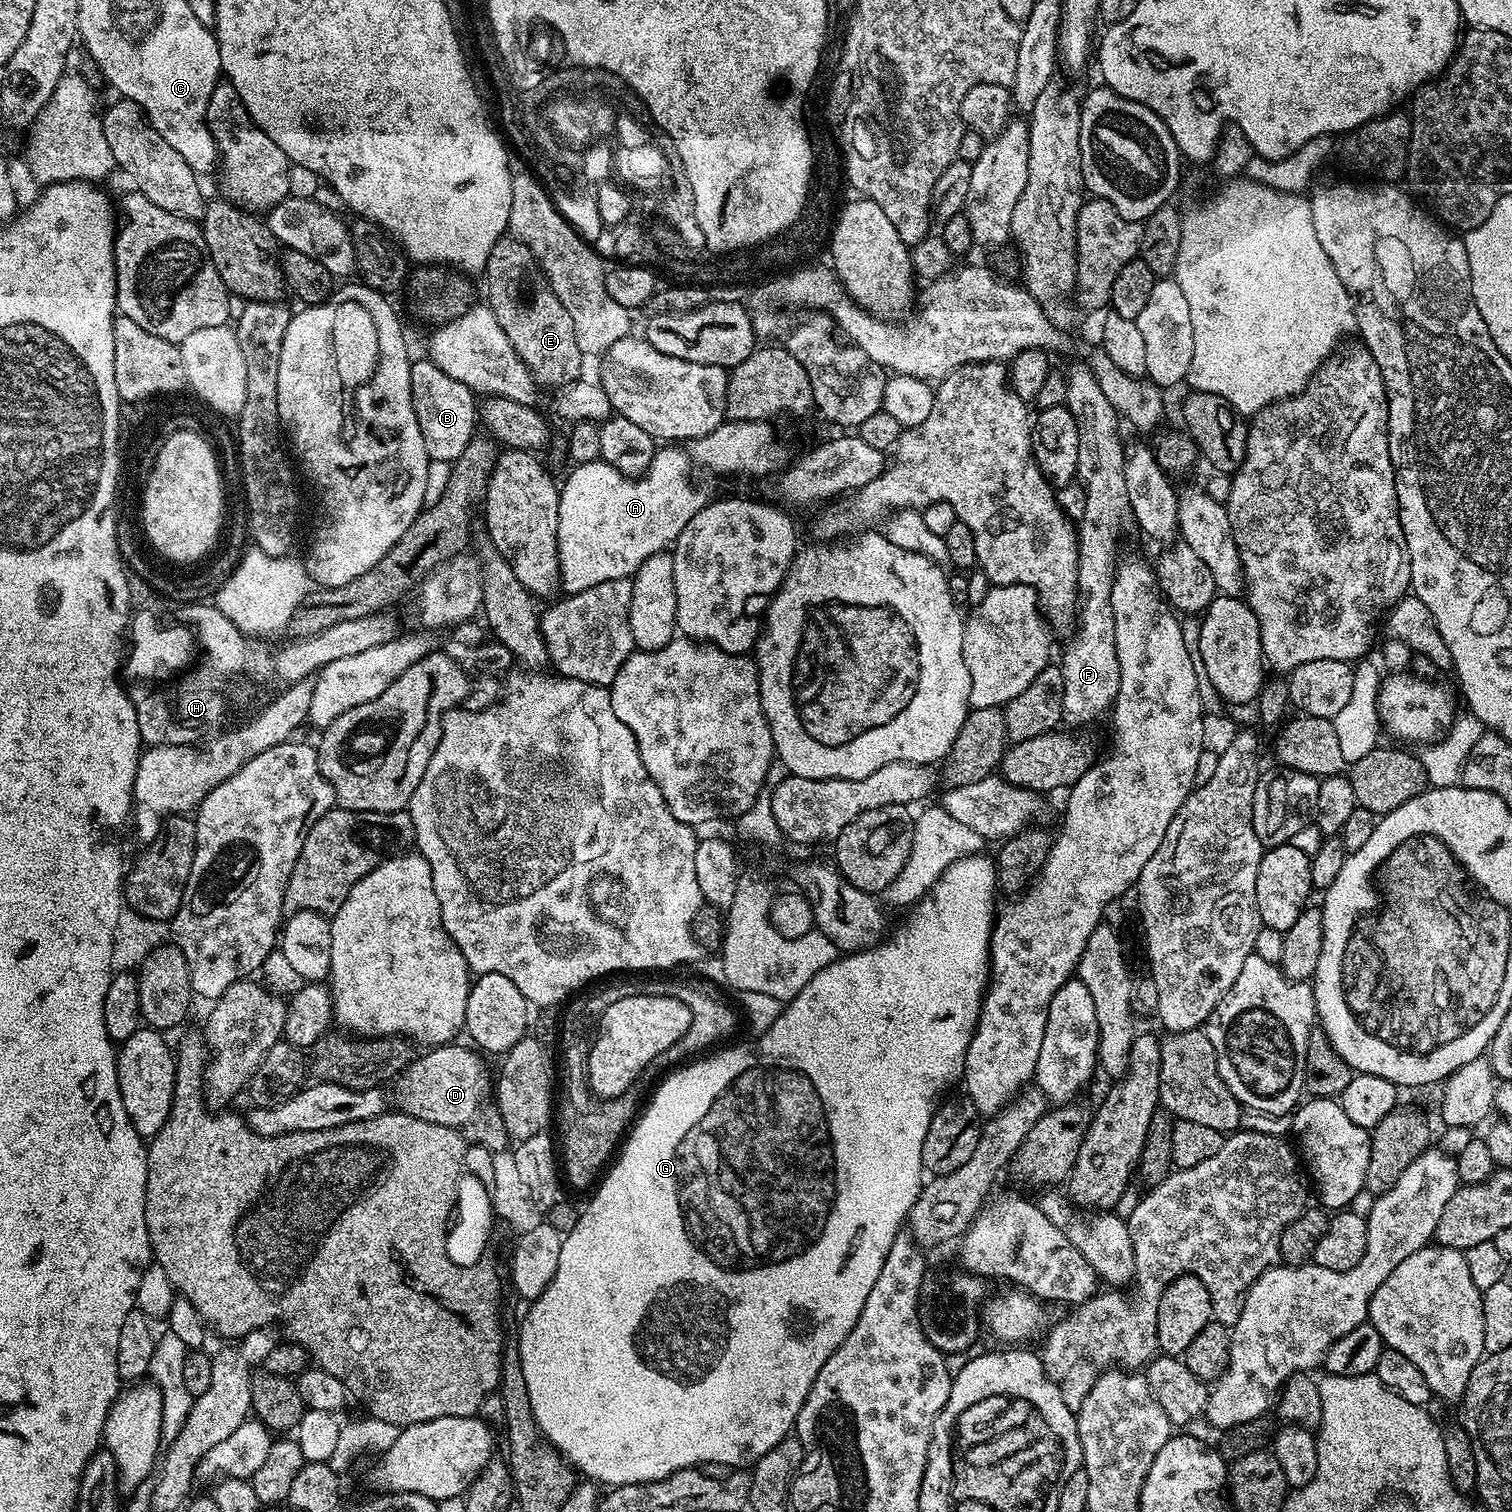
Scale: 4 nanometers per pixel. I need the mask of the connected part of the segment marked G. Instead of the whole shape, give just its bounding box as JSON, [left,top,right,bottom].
[518,854,998,1486]

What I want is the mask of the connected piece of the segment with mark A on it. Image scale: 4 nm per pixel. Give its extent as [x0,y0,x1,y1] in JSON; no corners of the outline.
[558,446,710,594]

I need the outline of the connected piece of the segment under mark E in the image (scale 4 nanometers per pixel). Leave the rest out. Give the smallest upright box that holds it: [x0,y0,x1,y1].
[482,240,582,385]

